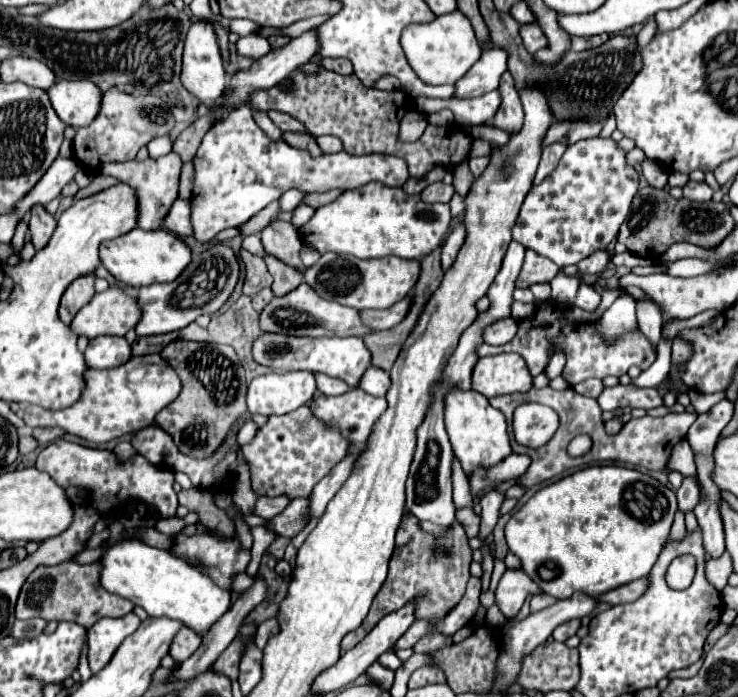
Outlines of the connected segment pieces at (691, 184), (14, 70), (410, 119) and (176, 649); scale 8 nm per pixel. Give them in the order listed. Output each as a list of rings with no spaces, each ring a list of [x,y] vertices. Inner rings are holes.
[[[688,181],[682,189],[684,189],[684,197],[692,201],[708,201],[714,195],[712,187],[706,181]]]
[[[18,55],[18,57],[8,57],[2,61],[2,81],[4,83],[22,81],[32,87],[48,89],[56,81],[56,77],[44,63]]]
[[[410,109],[408,113],[406,113],[406,117],[402,119],[402,123],[400,123],[400,139],[404,139],[404,141],[414,141],[414,139],[418,139],[422,133],[424,133],[424,129],[426,129],[426,113],[424,111],[418,111],[418,109]]]
[[[182,627],[180,633],[176,633],[176,637],[172,639],[172,649],[168,653],[174,661],[182,663],[200,647],[200,641],[202,641],[200,635],[192,633],[192,629],[188,629],[188,627]]]

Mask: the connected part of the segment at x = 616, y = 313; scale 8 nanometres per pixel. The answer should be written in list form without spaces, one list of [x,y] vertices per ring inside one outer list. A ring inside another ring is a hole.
[[[631,296],[618,298],[616,303],[610,307],[610,313],[604,313],[596,327],[606,341],[614,341],[616,337],[636,329],[638,322],[635,299]]]

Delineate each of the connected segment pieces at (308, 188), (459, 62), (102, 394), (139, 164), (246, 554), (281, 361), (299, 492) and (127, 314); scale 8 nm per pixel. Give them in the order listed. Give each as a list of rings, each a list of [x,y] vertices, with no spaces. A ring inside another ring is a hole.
[[[236,105],[230,115],[216,123],[194,157],[196,183],[192,193],[192,225],[194,237],[200,243],[212,241],[220,231],[228,227],[240,227],[258,211],[288,189],[300,189],[304,193],[326,193],[332,189],[352,191],[366,183],[380,181],[388,187],[402,187],[408,181],[408,165],[394,155],[370,153],[350,155],[346,151],[334,155],[310,157],[308,151],[290,147],[284,139],[272,141],[252,119],[248,105]]]
[[[460,11],[440,15],[436,17],[436,21],[430,21],[424,25],[408,25],[408,29],[404,29],[402,33],[400,43],[410,67],[426,85],[446,85],[446,83],[454,85],[460,77],[468,73],[468,69],[482,55],[474,29],[468,17]]]
[[[160,355],[130,357],[124,365],[112,367],[112,369],[86,369],[84,383],[86,383],[86,387],[84,387],[84,393],[80,395],[80,401],[76,401],[76,405],[72,405],[68,409],[48,411],[38,405],[26,405],[24,415],[22,415],[26,427],[30,427],[30,429],[34,429],[34,427],[60,427],[72,435],[82,437],[88,443],[108,443],[112,439],[120,439],[124,435],[130,435],[130,433],[136,433],[136,431],[148,427],[154,421],[156,413],[162,411],[170,401],[174,401],[182,389],[178,373]]]
[[[168,153],[164,157],[146,157],[142,161],[132,159],[132,161],[124,161],[120,163],[106,163],[100,167],[100,175],[108,175],[124,181],[128,185],[132,185],[136,189],[138,195],[138,203],[140,203],[140,217],[138,217],[138,227],[144,231],[154,231],[160,229],[164,223],[164,217],[168,215],[168,209],[172,207],[172,203],[178,199],[178,177],[180,177],[180,167],[182,161],[176,153]]]
[[[178,533],[172,551],[180,557],[200,561],[200,571],[224,589],[232,589],[232,577],[246,571],[250,563],[250,551],[244,551],[238,539],[216,539],[210,535],[186,537]]]
[[[262,333],[252,345],[252,357],[258,365],[276,371],[308,369],[330,377],[344,379],[350,387],[358,387],[360,377],[370,367],[370,353],[360,337],[290,337],[282,333]]]
[[[304,405],[292,413],[280,417],[268,417],[266,425],[260,427],[250,443],[242,447],[242,455],[250,463],[252,491],[264,497],[286,495],[290,499],[308,497],[312,487],[332,471],[350,451],[350,443],[344,441],[338,427],[330,427],[312,415],[310,407]]]
[[[108,287],[76,313],[72,329],[78,335],[94,339],[98,335],[126,335],[136,327],[136,321],[140,321],[136,297],[120,287]]]

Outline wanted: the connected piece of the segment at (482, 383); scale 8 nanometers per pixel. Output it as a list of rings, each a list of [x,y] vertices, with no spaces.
[[[490,355],[476,361],[472,371],[472,389],[484,397],[522,393],[532,389],[532,375],[526,363],[516,355]]]

